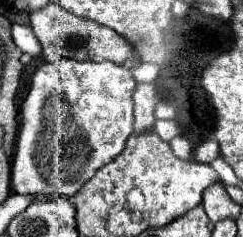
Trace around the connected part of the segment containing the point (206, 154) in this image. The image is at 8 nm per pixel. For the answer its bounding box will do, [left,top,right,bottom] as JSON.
[193,140,219,164]

